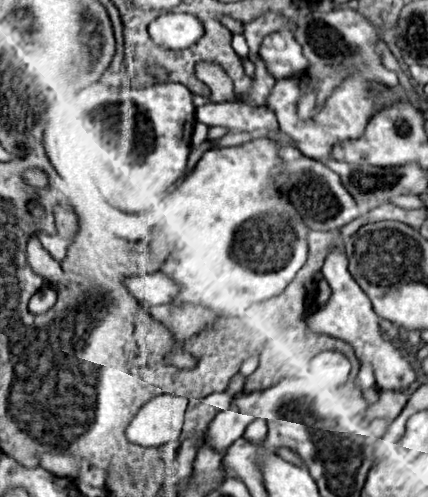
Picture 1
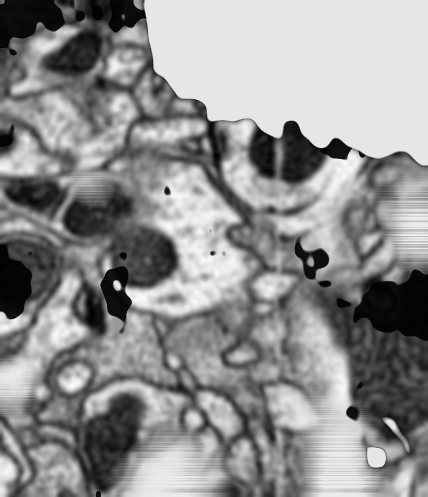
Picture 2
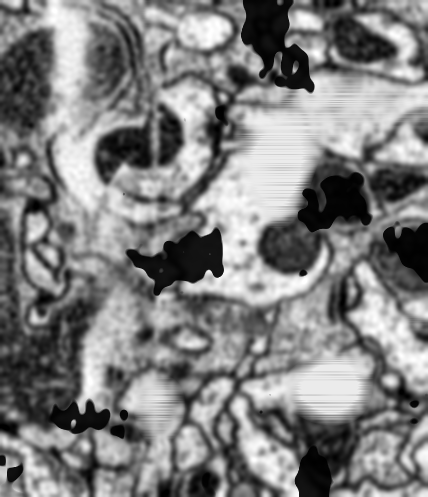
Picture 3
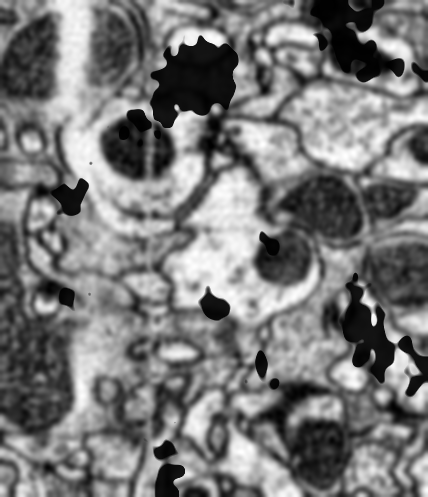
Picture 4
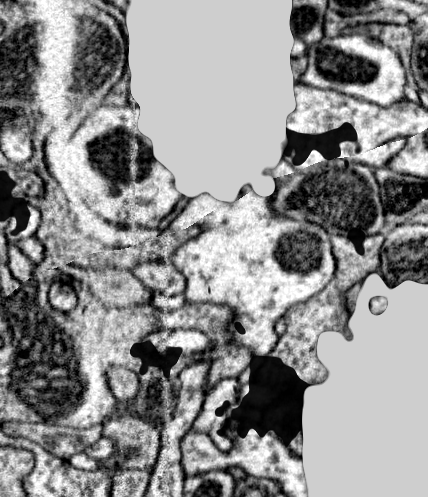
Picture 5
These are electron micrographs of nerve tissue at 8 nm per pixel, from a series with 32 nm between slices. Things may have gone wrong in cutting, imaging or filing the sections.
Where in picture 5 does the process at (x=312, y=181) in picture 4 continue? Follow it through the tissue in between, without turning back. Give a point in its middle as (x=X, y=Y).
(x=344, y=197)

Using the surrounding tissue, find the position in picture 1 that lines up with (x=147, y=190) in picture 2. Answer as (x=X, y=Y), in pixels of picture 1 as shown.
(x=259, y=178)

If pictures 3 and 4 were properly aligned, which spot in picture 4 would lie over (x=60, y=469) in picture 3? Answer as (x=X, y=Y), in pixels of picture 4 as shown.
(x=54, y=483)

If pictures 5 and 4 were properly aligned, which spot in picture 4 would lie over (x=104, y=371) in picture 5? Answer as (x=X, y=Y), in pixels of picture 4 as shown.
(x=88, y=379)

